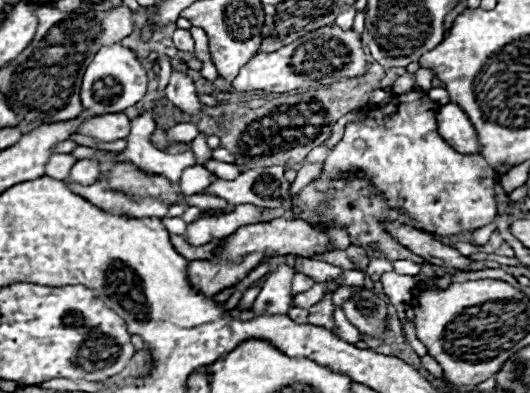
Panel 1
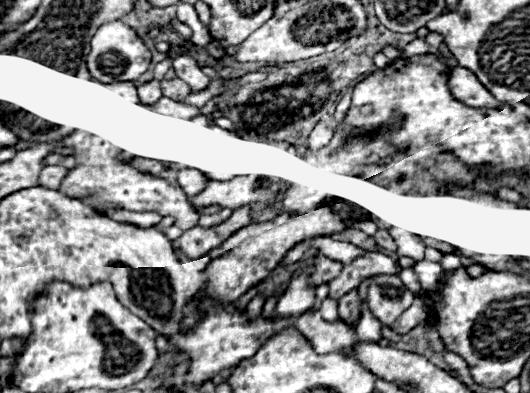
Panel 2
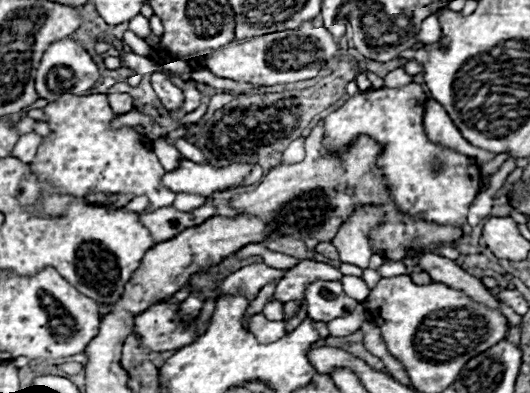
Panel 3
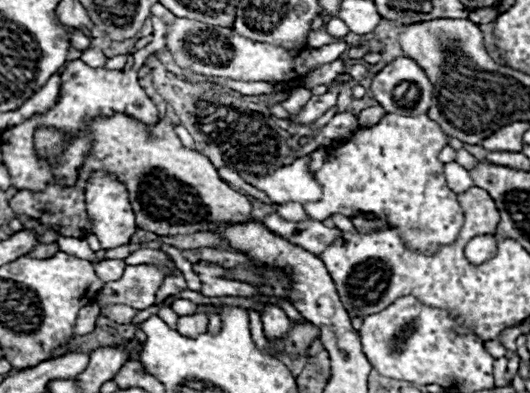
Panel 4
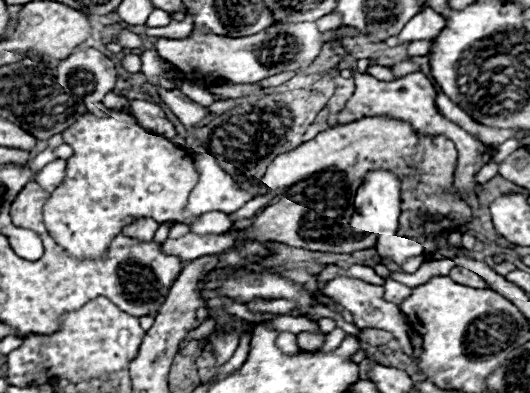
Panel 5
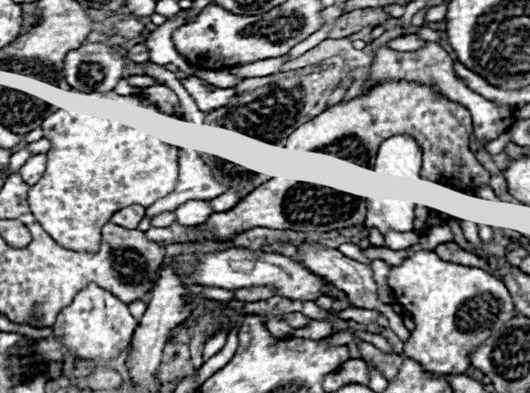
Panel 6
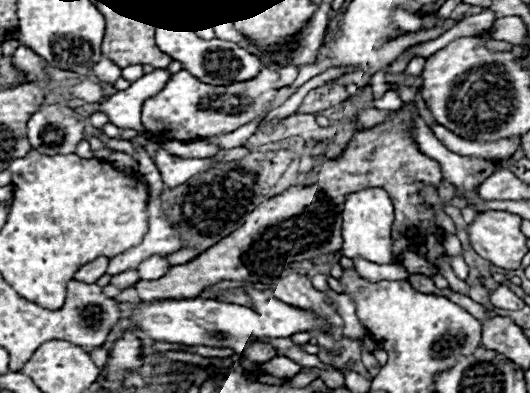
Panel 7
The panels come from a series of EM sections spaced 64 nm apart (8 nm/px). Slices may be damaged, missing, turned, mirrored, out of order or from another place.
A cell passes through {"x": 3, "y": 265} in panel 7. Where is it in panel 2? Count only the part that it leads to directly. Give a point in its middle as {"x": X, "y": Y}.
{"x": 112, "y": 184}

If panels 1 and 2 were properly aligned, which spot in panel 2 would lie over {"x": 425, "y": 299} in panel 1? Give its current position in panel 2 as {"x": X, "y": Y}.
{"x": 453, "y": 293}

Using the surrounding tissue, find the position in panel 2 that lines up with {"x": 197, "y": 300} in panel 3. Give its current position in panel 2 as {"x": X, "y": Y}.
{"x": 253, "y": 309}

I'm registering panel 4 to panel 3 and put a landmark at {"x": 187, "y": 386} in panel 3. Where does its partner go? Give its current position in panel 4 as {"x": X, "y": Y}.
{"x": 263, "y": 392}

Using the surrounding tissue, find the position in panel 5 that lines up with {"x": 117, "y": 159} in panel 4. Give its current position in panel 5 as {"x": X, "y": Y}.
{"x": 369, "y": 168}

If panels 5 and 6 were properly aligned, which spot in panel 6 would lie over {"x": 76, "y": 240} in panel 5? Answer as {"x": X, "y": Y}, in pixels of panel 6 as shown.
{"x": 66, "y": 228}

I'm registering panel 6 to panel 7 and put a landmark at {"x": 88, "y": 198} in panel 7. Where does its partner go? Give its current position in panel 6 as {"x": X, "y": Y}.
{"x": 119, "y": 150}

